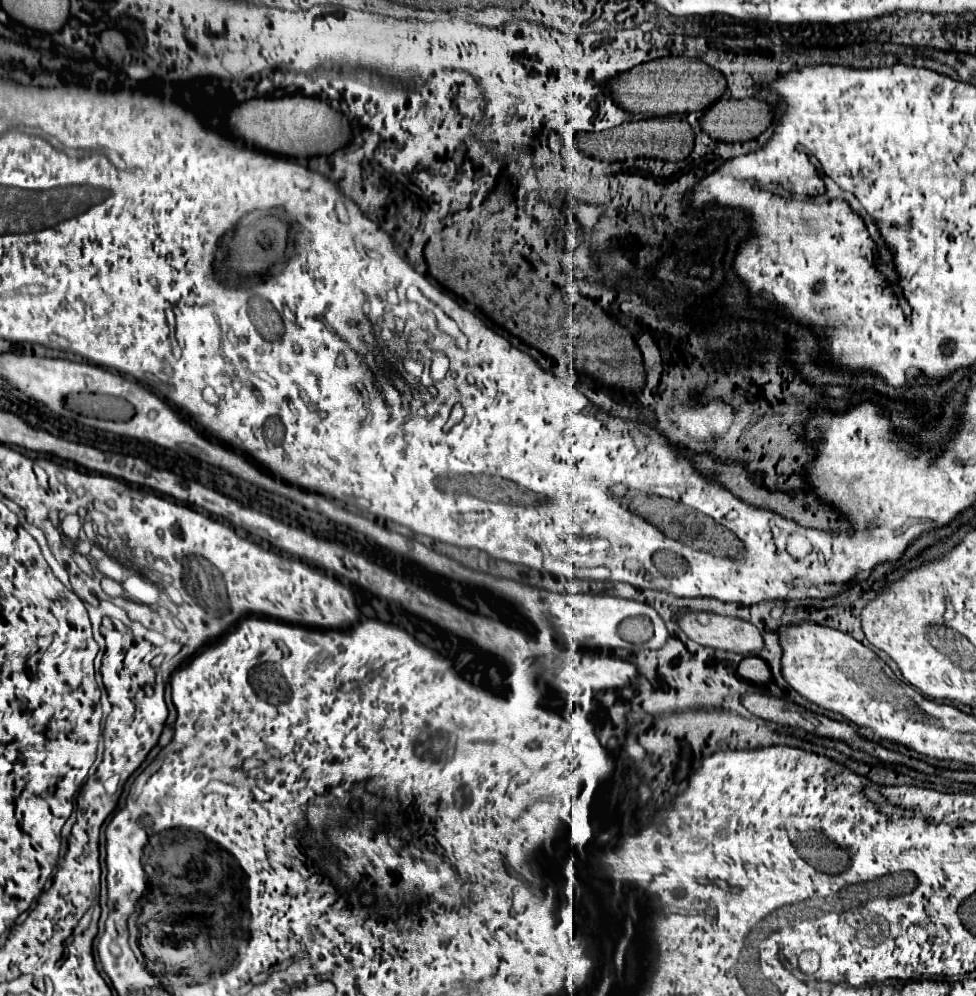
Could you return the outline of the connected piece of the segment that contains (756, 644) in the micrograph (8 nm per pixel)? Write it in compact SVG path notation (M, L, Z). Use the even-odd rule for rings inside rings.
M685 614L679 620L681 630L701 646L711 646L735 654L759 652L765 644L761 632L739 618L729 616L713 616L709 614L709 622L701 622L697 614Z

